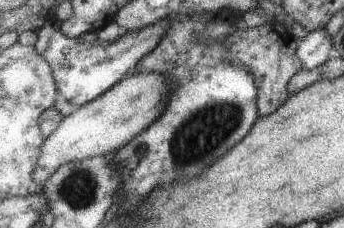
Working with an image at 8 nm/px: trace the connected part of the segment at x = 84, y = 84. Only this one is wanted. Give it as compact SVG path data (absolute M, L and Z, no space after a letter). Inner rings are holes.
M173 17L163 19L154 25L146 26L138 31L128 31L115 42L103 42L101 39L87 43L79 39L69 38L62 33L59 24L46 24L37 32L38 39L35 43L37 52L41 53L52 65L60 98L71 104L82 107L84 104L99 98L123 80L138 62L164 39L165 33L172 25Z

